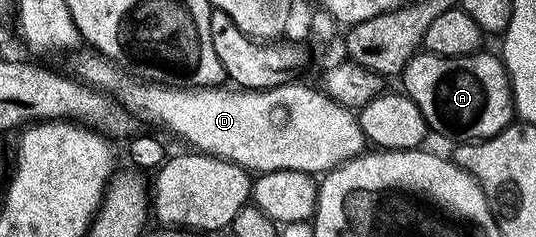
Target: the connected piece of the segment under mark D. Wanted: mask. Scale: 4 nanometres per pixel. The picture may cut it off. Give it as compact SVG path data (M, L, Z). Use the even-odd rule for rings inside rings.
M87 54L91 55L75 59L74 74L79 82L114 93L133 115L172 131L177 138L192 143L196 152L228 159L251 173L289 169L315 177L348 159L356 159L368 146L358 114L320 88L318 91L294 81L265 91L232 89L227 85L185 87L144 82L116 67L104 55Z

